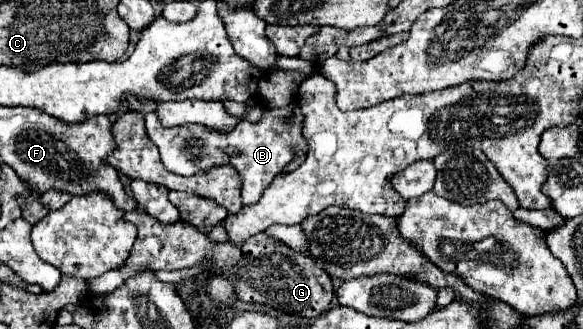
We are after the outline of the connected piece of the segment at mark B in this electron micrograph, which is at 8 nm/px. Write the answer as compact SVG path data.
M292 99L290 105L278 107L278 109L266 109L262 115L262 121L250 123L250 121L240 121L232 131L216 131L216 129L206 129L204 125L190 123L190 125L180 125L180 127L162 127L158 117L154 113L146 115L146 133L150 141L160 149L162 163L168 171L190 177L198 171L206 171L212 167L222 167L230 165L238 171L240 181L242 181L242 203L244 205L254 205L262 191L272 183L272 179L292 161L296 159L296 151L306 153L308 145L306 139L302 137L302 109L298 99Z

